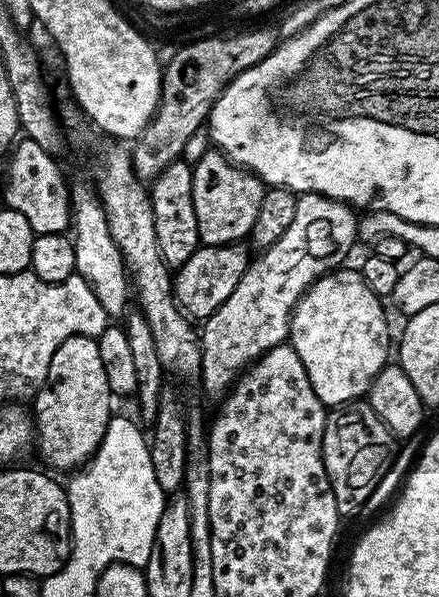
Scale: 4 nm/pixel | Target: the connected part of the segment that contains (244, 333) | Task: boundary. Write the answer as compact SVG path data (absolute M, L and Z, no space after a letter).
M301 194L296 199L298 208L294 212L294 220L274 244L267 250L257 253L249 261L242 280L238 280L238 288L226 296L221 306L203 319L200 336L200 372L199 381L204 381L204 390L210 397L220 400L232 389L237 378L270 348L285 345L292 329L292 313L298 300L315 284L323 274L331 274L333 270L343 267L347 253L355 242L358 214L347 202L339 202L337 198L327 198L324 194Z

